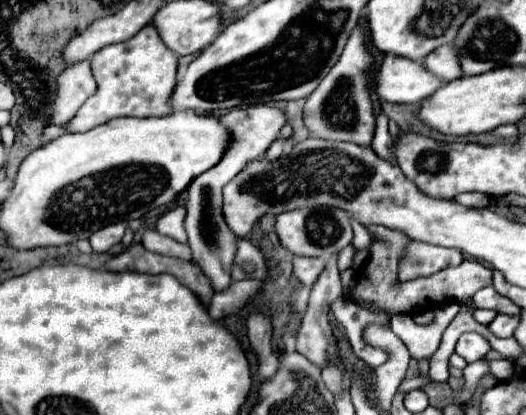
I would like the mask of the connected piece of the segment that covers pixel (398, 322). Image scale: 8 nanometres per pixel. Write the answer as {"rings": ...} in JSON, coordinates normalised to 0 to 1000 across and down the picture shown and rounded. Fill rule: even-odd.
{"rings":[[[850,728],[827,747],[819,781],[789,781],[774,757],[740,757],[740,790],[774,829],[789,867],[816,863],[838,829],[838,810],[873,747],[869,728]]]}

